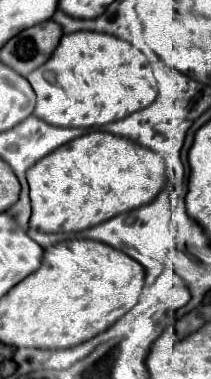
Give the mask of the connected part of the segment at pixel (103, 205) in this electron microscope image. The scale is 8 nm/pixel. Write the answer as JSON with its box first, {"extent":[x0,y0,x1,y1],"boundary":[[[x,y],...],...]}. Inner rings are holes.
{"extent":[28,132,184,232],"boundary":[[[88,132],[52,154],[44,156],[36,166],[28,170],[28,184],[30,184],[30,200],[32,200],[32,218],[30,228],[40,232],[80,232],[92,228],[104,220],[114,218],[116,214],[140,208],[156,198],[156,194],[166,184],[166,173],[182,173],[184,182],[184,167],[180,154],[176,154],[176,172],[168,170],[166,158],[152,152],[144,146],[136,146],[136,142],[128,142],[126,138],[116,138],[108,132]]]}

